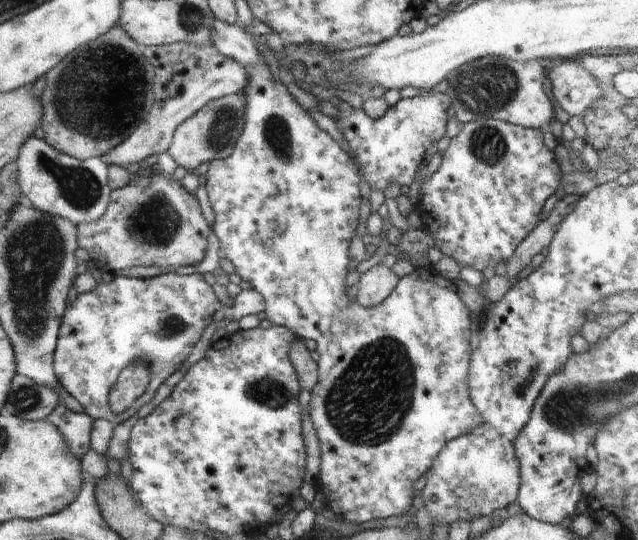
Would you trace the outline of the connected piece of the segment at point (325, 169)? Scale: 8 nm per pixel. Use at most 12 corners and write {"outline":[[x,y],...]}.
{"outline":[[215,18],[246,121],[219,255],[319,353],[317,489],[400,522],[482,423],[431,267],[349,303],[358,166]]}

